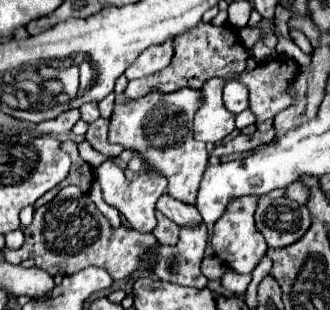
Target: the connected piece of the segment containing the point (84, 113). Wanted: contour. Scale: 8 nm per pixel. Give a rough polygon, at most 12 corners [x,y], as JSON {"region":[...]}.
{"region":[[85,103],[79,111],[86,123],[100,118],[97,103]]}

